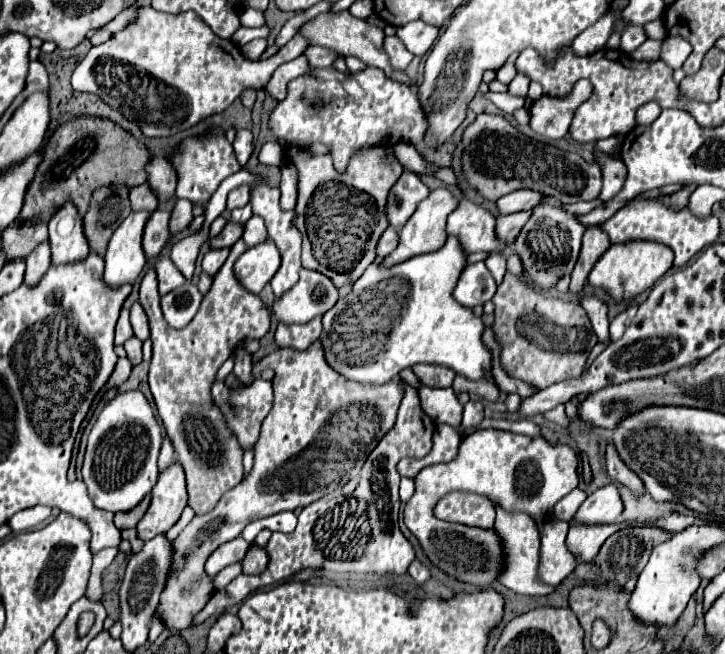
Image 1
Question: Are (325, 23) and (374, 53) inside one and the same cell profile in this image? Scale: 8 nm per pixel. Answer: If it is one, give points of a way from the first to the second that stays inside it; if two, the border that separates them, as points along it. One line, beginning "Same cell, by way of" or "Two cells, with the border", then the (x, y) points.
Same cell, by way of (368, 52)

